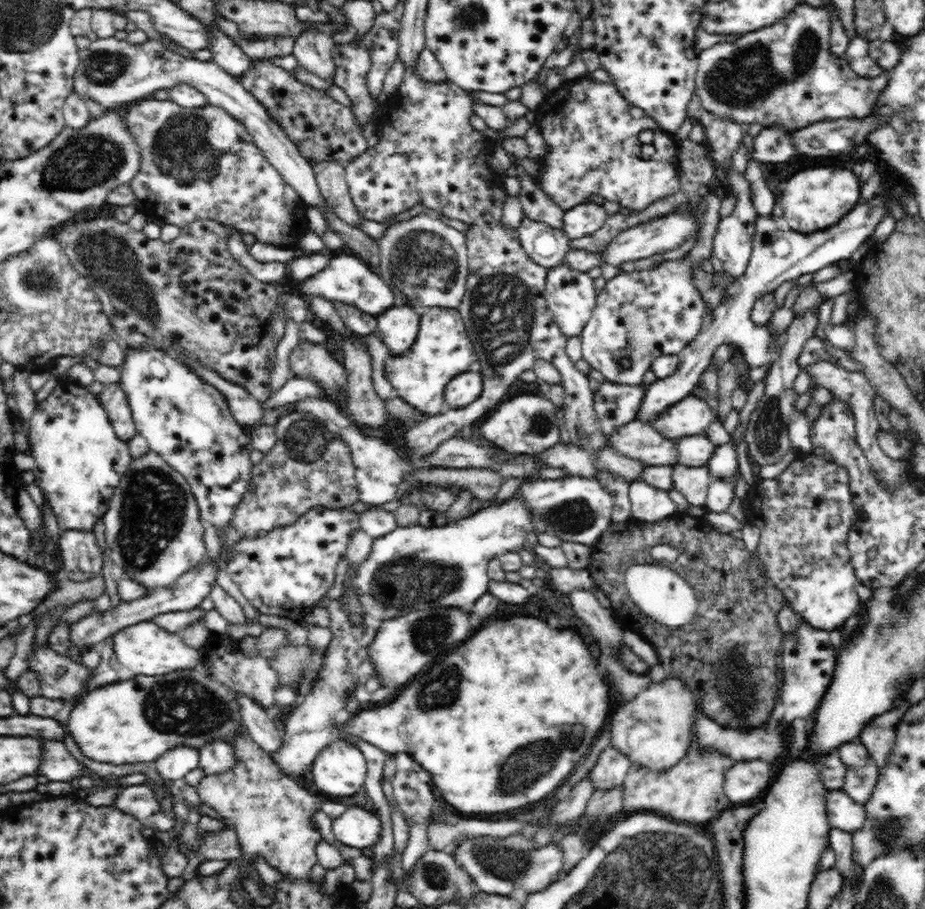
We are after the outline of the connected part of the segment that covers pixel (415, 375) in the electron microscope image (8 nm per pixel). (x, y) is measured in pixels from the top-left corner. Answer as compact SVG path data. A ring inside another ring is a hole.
M434 306L420 313L418 334L410 350L406 350L406 354L391 354L387 358L384 376L393 386L393 394L421 414L438 416L449 410L445 402L446 384L454 376L470 371L472 362L476 361L475 348L459 311Z

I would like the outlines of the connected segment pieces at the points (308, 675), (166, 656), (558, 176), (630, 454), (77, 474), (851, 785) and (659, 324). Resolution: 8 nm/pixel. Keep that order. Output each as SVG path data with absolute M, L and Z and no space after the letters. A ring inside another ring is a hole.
M308 643L294 646L281 645L271 654L269 667L280 677L279 686L289 686L295 696L310 692L311 681L318 680L319 668L326 649L314 649Z
M152 620L137 622L113 634L114 657L132 672L143 676L154 677L166 675L174 670L192 670L201 666L202 658L199 651L188 646L181 634L162 630Z
M587 74L584 77L579 79L568 80L564 82L557 89L548 91L544 96L544 100L535 111L535 123L534 126L539 128L540 134L546 140L548 144L548 152L544 154L542 162L539 162L542 169L542 176L536 180L537 185L544 190L546 196L550 198L550 201L554 202L554 205L558 205L562 210L570 210L576 205L582 205L591 203L590 198L594 195L601 196L606 199L606 201L614 202L620 207L630 208L632 211L644 210L646 207L650 207L655 201L659 199L670 197L674 194L677 194L681 185L681 174L679 173L679 167L676 165L678 162L678 147L676 143L676 138L674 135L668 134L665 131L662 131L657 122L652 118L648 117L642 109L635 108L634 105L627 104L623 100L622 96L619 96L618 89L615 88L614 83L612 82L598 82L594 77L588 77ZM642 130L652 130L653 131L653 141L651 142L652 146L656 149L655 154L650 158L645 160L640 157L640 148L643 144L640 143L640 132Z
M634 420L614 430L608 444L618 454L648 466L674 466L678 464L678 442L666 439L653 425Z
M57 384L54 392L37 406L30 420L30 455L36 462L34 483L39 486L44 501L52 509L58 527L64 530L92 531L96 520L102 519L118 483L128 472L133 457L126 441L118 439L110 418L98 395L76 384Z
M873 762L859 768L848 768L841 790L854 802L865 804L876 786L878 775L879 767Z
M716 194L706 196L705 221L697 234L693 249L681 259L667 260L649 271L620 272L610 280L602 281L603 289L597 292L596 306L581 334L582 358L591 368L605 376L606 381L621 385L642 385L642 376L651 370L658 357L677 355L698 336L706 316L706 304L692 278L692 266L700 266L704 258L713 256L713 238L720 222L722 200Z

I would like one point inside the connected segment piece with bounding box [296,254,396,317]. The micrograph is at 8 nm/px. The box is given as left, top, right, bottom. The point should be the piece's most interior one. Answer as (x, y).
(349, 279)

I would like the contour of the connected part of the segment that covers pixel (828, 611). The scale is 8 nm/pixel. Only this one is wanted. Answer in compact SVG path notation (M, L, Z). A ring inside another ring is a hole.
M810 451L808 456L796 458L780 476L778 483L774 480L764 480L764 488L768 490L768 500L764 514L768 518L768 532L760 532L760 545L757 553L765 570L768 570L769 580L778 590L782 591L784 601L789 607L804 618L810 626L820 630L833 630L844 626L844 622L858 612L860 597L856 586L860 580L850 564L850 553L847 546L847 536L851 523L855 520L854 503L850 502L850 481L846 468L822 460Z

